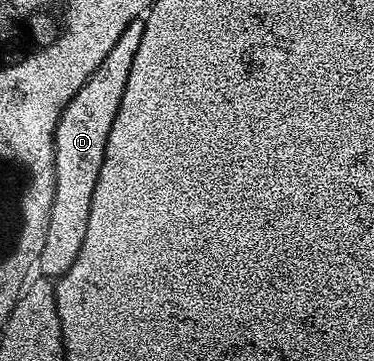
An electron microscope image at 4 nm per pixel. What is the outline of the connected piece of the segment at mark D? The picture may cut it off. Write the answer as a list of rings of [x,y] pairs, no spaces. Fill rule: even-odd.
[[[142,19],[125,26],[125,34],[112,44],[101,66],[97,66],[95,73],[73,93],[61,114],[55,131],[55,197],[49,214],[49,234],[45,234],[45,246],[37,250],[38,271],[44,277],[65,275],[69,266],[77,262],[77,254],[81,254],[85,226],[89,226],[89,206],[93,202],[97,174],[101,174],[101,162],[105,158],[105,142],[109,142],[109,130],[113,130],[113,118],[117,118],[117,106],[121,106],[121,94],[125,94],[125,82],[129,82],[129,70],[141,47],[142,33]]]

